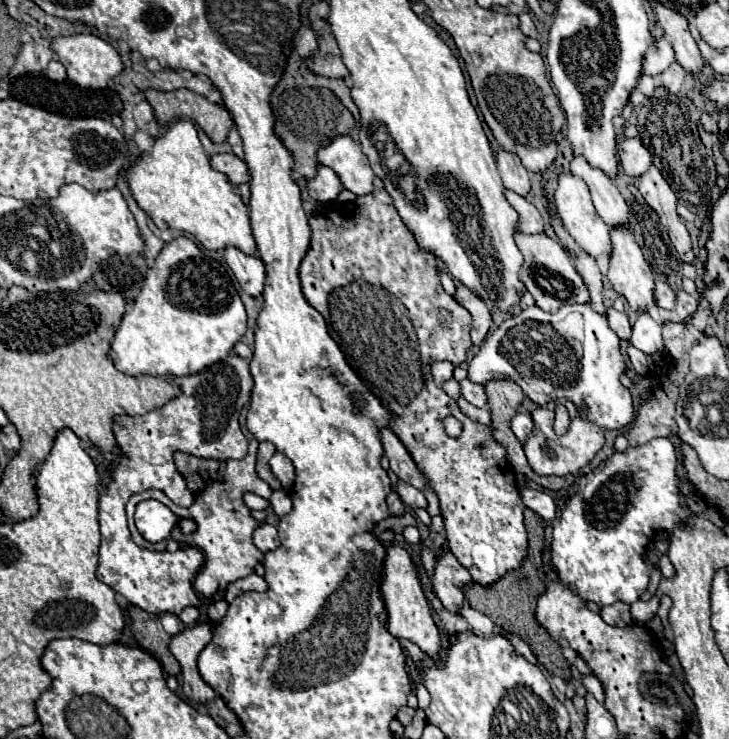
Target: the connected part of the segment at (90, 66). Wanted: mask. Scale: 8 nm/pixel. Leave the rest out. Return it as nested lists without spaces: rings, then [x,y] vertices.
[[[72,35],[72,37],[56,37],[52,43],[52,49],[58,53],[60,63],[64,63],[68,79],[84,89],[106,89],[108,81],[118,77],[124,71],[124,63],[118,55],[118,51],[104,39],[96,35]]]

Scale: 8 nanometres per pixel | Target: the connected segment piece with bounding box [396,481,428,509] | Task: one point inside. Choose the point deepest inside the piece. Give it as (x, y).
(410, 495)

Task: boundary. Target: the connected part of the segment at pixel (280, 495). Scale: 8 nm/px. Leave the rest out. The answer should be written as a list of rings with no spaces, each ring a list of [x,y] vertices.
[[[282,489],[272,493],[270,503],[272,503],[272,509],[274,509],[274,513],[276,513],[278,517],[284,517],[284,515],[288,515],[288,513],[292,511],[292,499],[290,499],[290,495],[288,495],[286,491],[282,491]]]

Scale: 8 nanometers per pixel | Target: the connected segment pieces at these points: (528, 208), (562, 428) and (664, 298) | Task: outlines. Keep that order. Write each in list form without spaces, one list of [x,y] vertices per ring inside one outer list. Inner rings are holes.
[[[506,191],[506,199],[520,215],[520,231],[522,233],[532,235],[532,233],[544,233],[546,231],[546,221],[542,219],[540,211],[530,201],[516,195],[514,191]]]
[[[556,405],[554,407],[554,433],[556,435],[564,435],[570,427],[570,417],[568,417],[568,409],[564,405]]]
[[[656,283],[656,299],[658,299],[658,307],[674,309],[676,295],[668,283]]]

